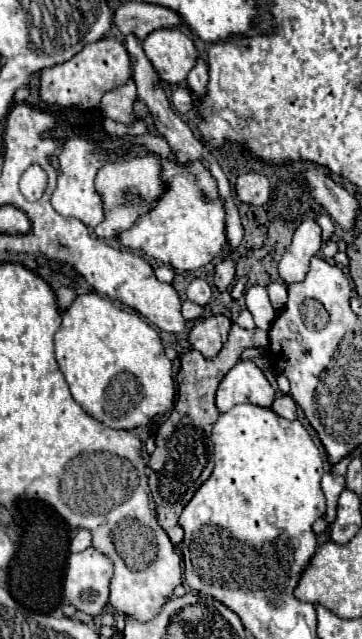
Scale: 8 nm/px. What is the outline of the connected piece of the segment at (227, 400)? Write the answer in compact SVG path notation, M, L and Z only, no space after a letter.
M254 361L236 363L220 381L216 391L216 407L220 413L232 409L238 403L252 403L260 407L272 407L274 389Z

